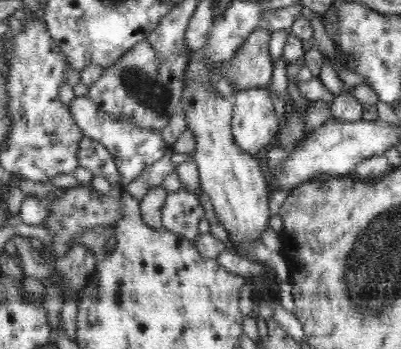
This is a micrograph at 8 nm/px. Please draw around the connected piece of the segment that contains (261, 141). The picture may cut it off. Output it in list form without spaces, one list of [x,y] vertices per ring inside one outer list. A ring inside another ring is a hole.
[[[246,89],[233,93],[228,100],[233,105],[231,132],[238,147],[252,155],[268,147],[281,128],[269,91]]]

